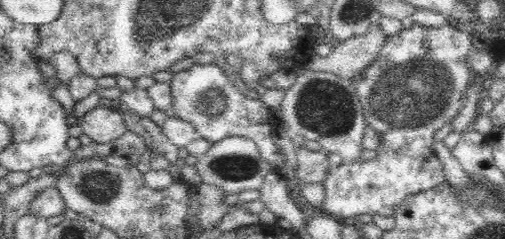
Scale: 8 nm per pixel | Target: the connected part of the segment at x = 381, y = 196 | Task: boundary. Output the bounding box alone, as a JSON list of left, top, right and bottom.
[318,23,474,222]

